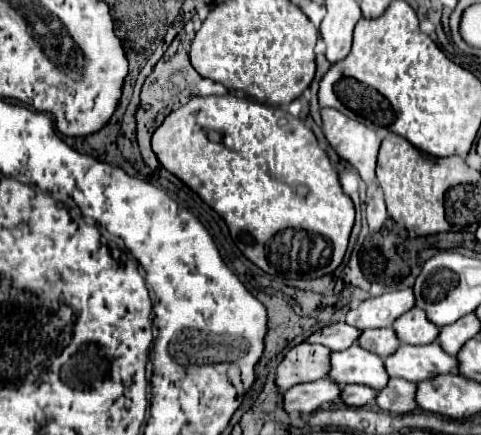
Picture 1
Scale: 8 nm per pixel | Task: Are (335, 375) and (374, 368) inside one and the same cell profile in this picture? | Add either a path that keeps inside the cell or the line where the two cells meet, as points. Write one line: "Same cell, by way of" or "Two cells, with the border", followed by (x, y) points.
Same cell, by way of (346, 364)

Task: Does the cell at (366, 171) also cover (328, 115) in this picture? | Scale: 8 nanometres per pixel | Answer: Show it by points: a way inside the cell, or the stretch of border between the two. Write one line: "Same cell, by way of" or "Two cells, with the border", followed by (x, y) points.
Same cell, by way of (359, 149), (342, 136)

